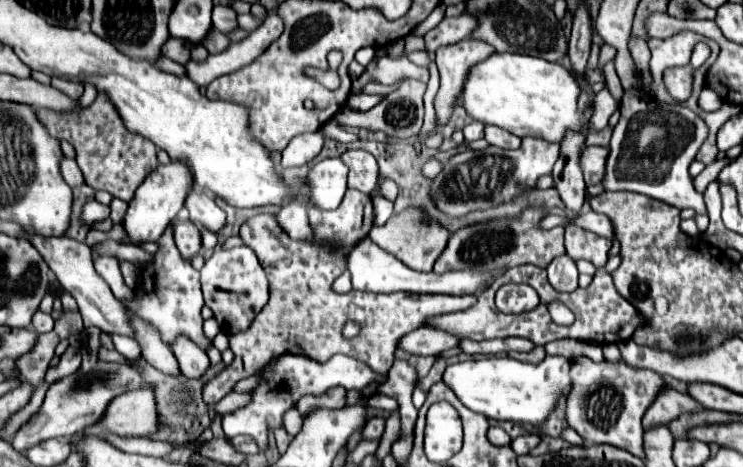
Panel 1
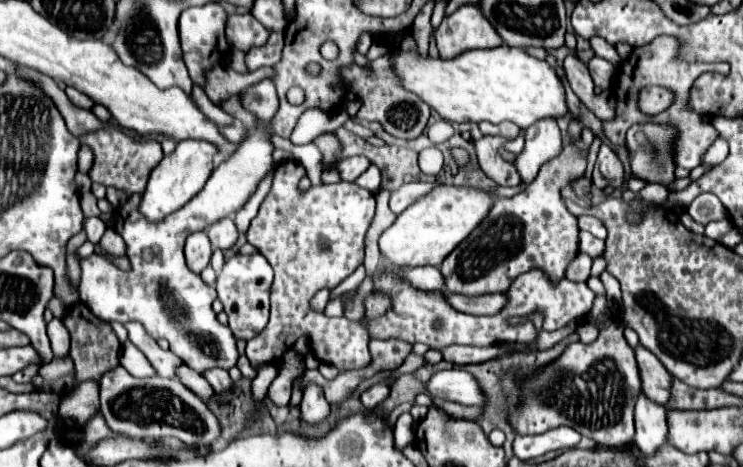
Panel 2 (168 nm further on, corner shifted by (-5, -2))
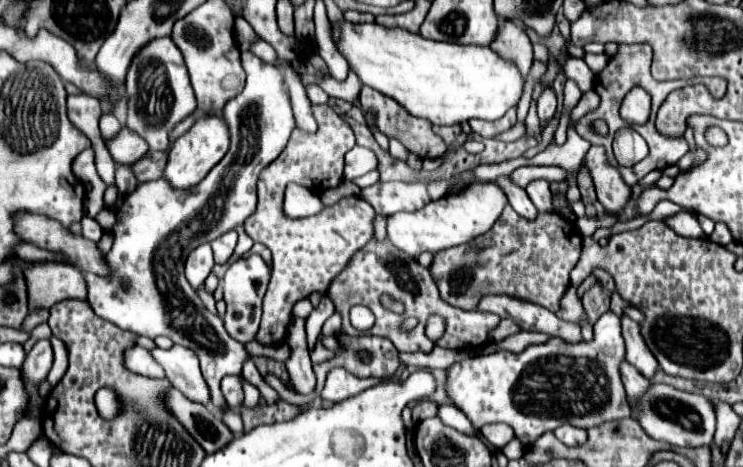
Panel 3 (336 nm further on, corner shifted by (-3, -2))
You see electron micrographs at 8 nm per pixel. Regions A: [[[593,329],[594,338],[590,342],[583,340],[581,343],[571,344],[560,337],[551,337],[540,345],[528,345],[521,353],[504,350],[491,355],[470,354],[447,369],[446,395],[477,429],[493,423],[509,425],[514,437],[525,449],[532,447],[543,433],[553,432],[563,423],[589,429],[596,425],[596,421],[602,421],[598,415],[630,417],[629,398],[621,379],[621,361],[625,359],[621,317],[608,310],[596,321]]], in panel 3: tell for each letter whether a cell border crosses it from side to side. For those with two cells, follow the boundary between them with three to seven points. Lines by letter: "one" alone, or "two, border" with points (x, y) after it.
A: one

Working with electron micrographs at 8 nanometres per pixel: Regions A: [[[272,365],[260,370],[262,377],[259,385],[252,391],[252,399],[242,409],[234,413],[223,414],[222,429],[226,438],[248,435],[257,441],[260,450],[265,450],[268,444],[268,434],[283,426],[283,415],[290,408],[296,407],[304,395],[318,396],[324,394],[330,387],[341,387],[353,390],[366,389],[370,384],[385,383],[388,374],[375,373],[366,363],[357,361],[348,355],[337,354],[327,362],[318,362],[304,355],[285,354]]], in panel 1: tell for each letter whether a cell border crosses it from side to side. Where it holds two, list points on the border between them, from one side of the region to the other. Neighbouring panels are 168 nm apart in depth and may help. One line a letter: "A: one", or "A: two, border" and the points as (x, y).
A: one

